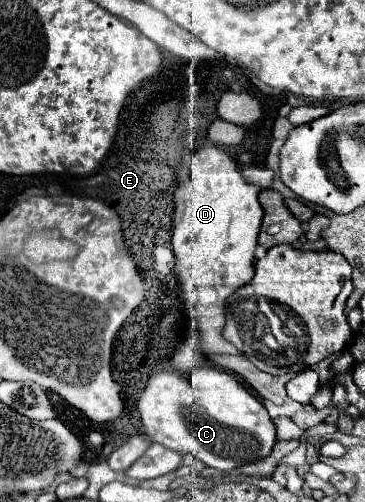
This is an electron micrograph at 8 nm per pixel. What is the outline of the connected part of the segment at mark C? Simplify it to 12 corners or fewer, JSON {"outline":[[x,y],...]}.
{"outline":[[217,367],[155,373],[151,441],[219,471],[263,459],[275,425]]}

